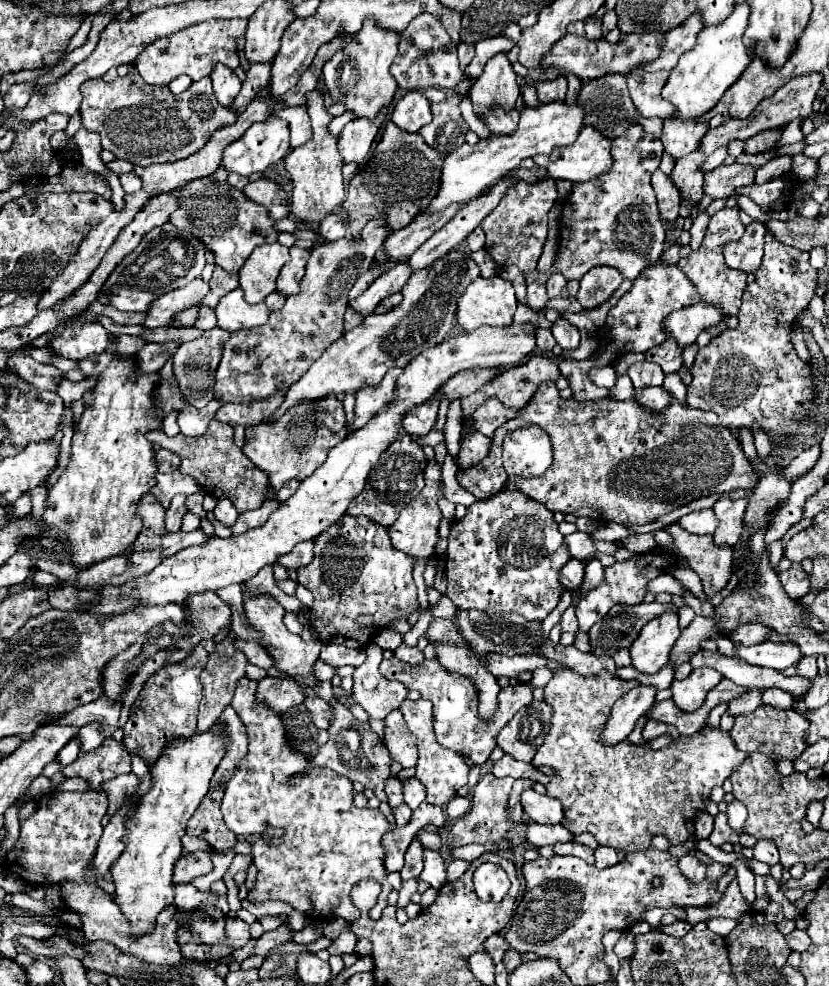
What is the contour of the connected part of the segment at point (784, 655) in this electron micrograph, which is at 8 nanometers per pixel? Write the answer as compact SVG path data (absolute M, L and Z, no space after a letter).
M758 643L754 647L744 647L744 645L736 645L736 655L740 659L744 659L746 663L758 663L762 667L770 667L776 671L782 671L794 663L798 663L798 659L802 659L802 651L798 645L794 643Z

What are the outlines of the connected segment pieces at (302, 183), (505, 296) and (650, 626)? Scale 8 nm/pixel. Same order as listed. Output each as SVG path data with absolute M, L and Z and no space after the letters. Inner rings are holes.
M312 91L306 97L308 97L306 107L308 107L308 113L312 119L314 137L308 143L292 149L290 155L286 155L284 165L292 177L292 203L290 203L292 215L296 221L310 225L310 229L316 231L316 235L318 235L318 227L320 227L322 219L326 215L330 215L338 205L344 203L346 187L342 181L342 157L338 153L336 139L328 135L328 123L332 117L328 115L322 95L318 91Z
M478 277L458 299L456 321L470 333L482 325L506 327L512 323L518 307L514 287L502 277Z
M666 611L644 625L638 639L630 647L632 665L642 673L656 673L668 663L670 649L680 635L678 615Z

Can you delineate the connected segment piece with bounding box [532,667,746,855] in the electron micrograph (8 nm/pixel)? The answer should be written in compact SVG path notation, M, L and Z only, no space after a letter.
M558 667L552 681L544 687L544 701L554 709L554 715L550 719L552 727L546 735L546 741L538 749L538 755L534 755L532 759L534 767L550 765L556 769L556 777L550 777L546 789L550 797L562 801L564 805L566 817L562 825L574 831L574 835L588 831L596 837L600 845L610 845L626 855L634 851L646 851L654 835L664 835L670 845L680 845L688 841L690 833L684 821L694 819L696 811L704 811L704 797L710 795L712 787L722 785L724 779L730 777L732 769L738 767L746 757L746 753L734 747L728 733L708 727L690 737L680 737L676 743L658 751L647 743L633 744L630 741L622 741L614 747L602 747L598 743L598 733L604 725L604 719L610 715L614 701L636 685L638 681L622 681L616 675L606 675L606 671L594 677L578 677L574 673L566 675L566 669Z

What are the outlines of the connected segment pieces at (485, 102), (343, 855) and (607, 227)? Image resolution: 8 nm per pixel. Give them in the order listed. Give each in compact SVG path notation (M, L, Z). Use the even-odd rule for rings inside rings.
M494 55L484 67L484 73L476 79L470 89L470 99L474 103L474 111L484 111L486 107L502 105L504 109L514 109L514 103L520 95L520 87L516 83L516 73L506 55Z
M244 677L236 685L236 693L232 699L232 707L240 715L242 723L246 725L248 733L248 755L238 763L232 779L226 783L224 799L222 799L222 813L228 829L236 835L243 835L249 843L252 843L252 859L258 867L258 877L254 887L248 891L248 901L268 901L278 899L284 903L290 903L296 911L302 911L306 915L318 915L318 917L342 917L346 921L354 921L360 917L360 909L350 899L350 889L362 881L362 879L374 879L382 885L378 903L369 912L372 919L380 919L386 903L388 893L392 887L386 881L386 869L384 869L384 849L380 847L382 835L388 831L388 821L378 809L358 809L352 801L352 781L334 773L326 767L314 767L306 773L306 777L300 781L300 785L288 785L288 777L306 771L306 757L300 751L294 751L286 743L284 727L280 721L280 715L264 707L256 701L256 681ZM269 827L283 828L284 835L280 845L270 847L268 839L264 839L261 833Z
M632 125L626 135L614 139L612 143L612 167L608 173L604 173L596 181L586 181L586 183L574 183L572 193L564 201L562 207L562 225L568 231L568 235L560 237L560 247L556 261L552 265L552 271L560 269L566 279L582 279L586 271L590 271L596 265L610 265L616 269L622 269L624 279L636 279L640 271L654 261L664 251L664 227L660 221L660 213L656 207L656 197L654 189L650 185L652 173L660 165L662 157L662 141L650 133L646 133L642 127Z

